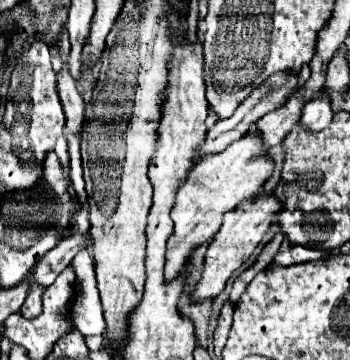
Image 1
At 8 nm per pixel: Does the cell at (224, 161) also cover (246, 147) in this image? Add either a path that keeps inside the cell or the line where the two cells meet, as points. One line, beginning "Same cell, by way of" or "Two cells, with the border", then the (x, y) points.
Same cell, by way of (235, 152)

